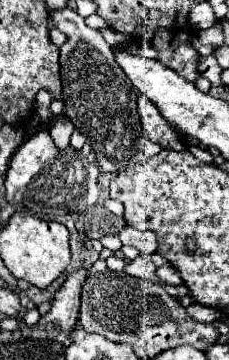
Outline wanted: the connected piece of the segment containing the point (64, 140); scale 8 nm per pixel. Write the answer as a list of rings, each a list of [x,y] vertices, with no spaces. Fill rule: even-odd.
[[[58,116],[58,118],[54,120],[54,124],[50,126],[50,136],[52,136],[56,148],[60,148],[60,150],[70,146],[70,136],[72,136],[72,132],[74,132],[74,124],[72,124],[68,118],[62,118],[62,116]]]

